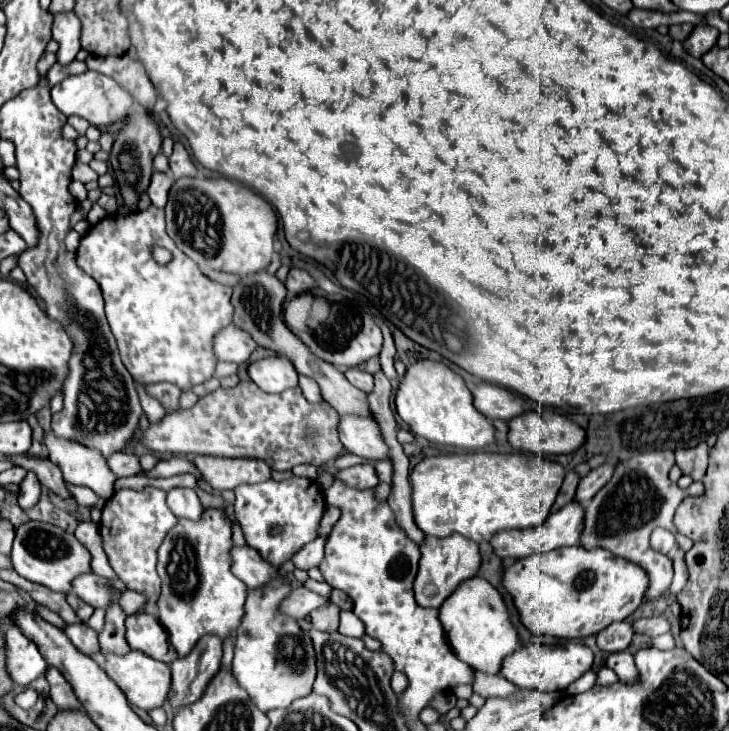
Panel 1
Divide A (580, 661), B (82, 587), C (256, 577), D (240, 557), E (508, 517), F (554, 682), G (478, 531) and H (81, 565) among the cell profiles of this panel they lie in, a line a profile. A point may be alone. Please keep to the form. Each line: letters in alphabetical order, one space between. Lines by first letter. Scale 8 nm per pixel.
A F
B
C D
E G
H

